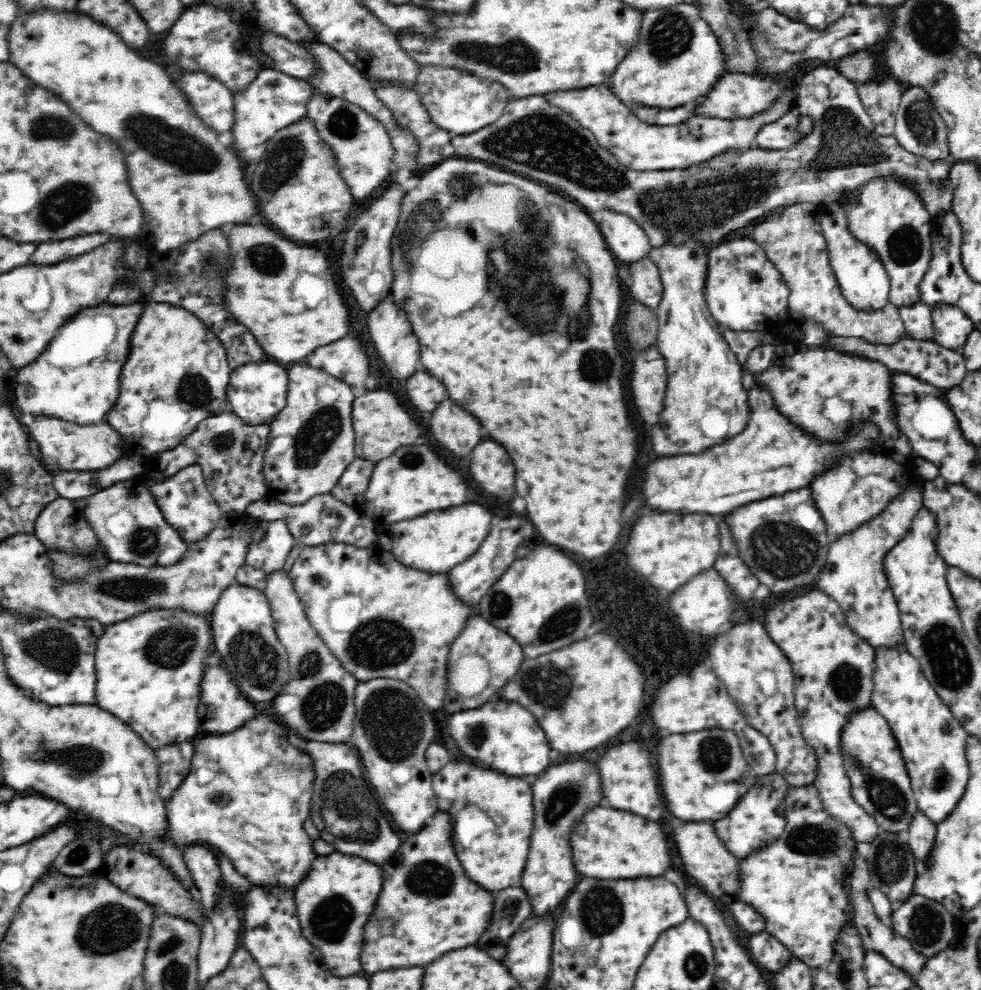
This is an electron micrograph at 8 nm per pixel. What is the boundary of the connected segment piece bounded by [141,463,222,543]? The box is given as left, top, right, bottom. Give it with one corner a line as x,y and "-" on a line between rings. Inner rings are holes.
196,463
182,468
170,477
155,478
149,475
141,478
142,481
148,480
157,503
161,505
166,521
176,527
181,532
182,538
187,543
193,543
206,536
221,517
222,510
208,493
205,485
202,465

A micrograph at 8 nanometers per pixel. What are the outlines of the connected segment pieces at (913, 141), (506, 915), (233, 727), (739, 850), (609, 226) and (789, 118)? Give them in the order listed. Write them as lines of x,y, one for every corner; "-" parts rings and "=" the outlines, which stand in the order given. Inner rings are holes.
920,85
904,86
899,109
895,116
893,135
906,150
917,156
922,156
930,162
947,160
951,157
946,123
930,100
930,93
926,89
922,89
=
514,885
496,892
494,924
486,932
486,940
480,940
476,946
486,948
496,960
506,958
508,942
516,931
532,915
533,903
522,885
=
209,664
206,668
205,680
202,681
202,700
197,710
200,730
210,735
225,735
237,731
238,728
244,727
246,722
250,722
263,713
263,707
260,706
258,710
254,704
256,703
242,694
239,686
222,667
=
770,773
755,777
754,782
746,790
746,794
738,798
736,808
722,820
714,822
722,840
734,856
746,858
770,844
774,844
783,836
786,826
786,801
792,785
786,781
781,773
=
594,212
592,214
594,220
598,220
598,226
601,228
602,234
605,236
609,249
614,253
618,261
624,260
628,264
642,260
648,257
651,246
646,231
631,218
620,212
=
794,106
788,109
779,119
760,127
753,138
753,147
768,151
794,147
794,144
800,142
794,132
799,114
798,108

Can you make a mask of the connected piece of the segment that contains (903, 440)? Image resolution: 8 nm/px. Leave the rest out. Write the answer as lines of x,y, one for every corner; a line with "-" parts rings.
797,344
797,351
792,356
784,357
782,361
780,356
774,357
770,368
754,375
754,381
767,386
777,400
777,408
780,408
785,416
820,438
824,438
824,428
830,426
830,418
824,414
824,402
833,396
850,402
852,420
868,418
882,429
884,443
872,454
880,454
903,464
910,463
913,457
912,445
897,420
895,376
886,364
832,349
825,350
820,346

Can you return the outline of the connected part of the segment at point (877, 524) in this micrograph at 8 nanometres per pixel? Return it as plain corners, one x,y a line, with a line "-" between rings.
906,493
889,502
884,512
870,523
864,524
850,535
841,536
829,546
826,566
818,577
818,590
835,600
842,608
848,626
864,641
875,649
889,648
896,652
904,650
906,643
898,603
886,575
885,558
892,548
905,538
912,528
914,517
923,507
923,498
919,493

